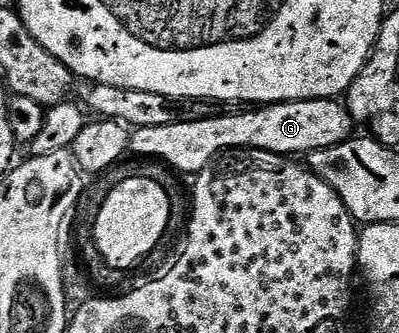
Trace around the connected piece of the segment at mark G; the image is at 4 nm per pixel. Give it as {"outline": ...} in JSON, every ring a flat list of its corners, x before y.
{"outline":[[314,98,304,102,276,102,264,105,262,108,248,110,251,110,248,114,228,113,222,118,201,120,193,124,169,124,165,128,138,128,131,135,130,153,132,155,140,154,143,158,159,158,155,160,174,168,176,171,184,170,185,173,191,174,190,176,195,176,198,175,199,171,212,165,213,159,211,157,218,150,231,150,234,146,248,146,251,150,259,150,255,152,270,152,284,156,306,156,313,150,329,148,338,142,346,142,353,134,351,113,342,101,333,98]]}

